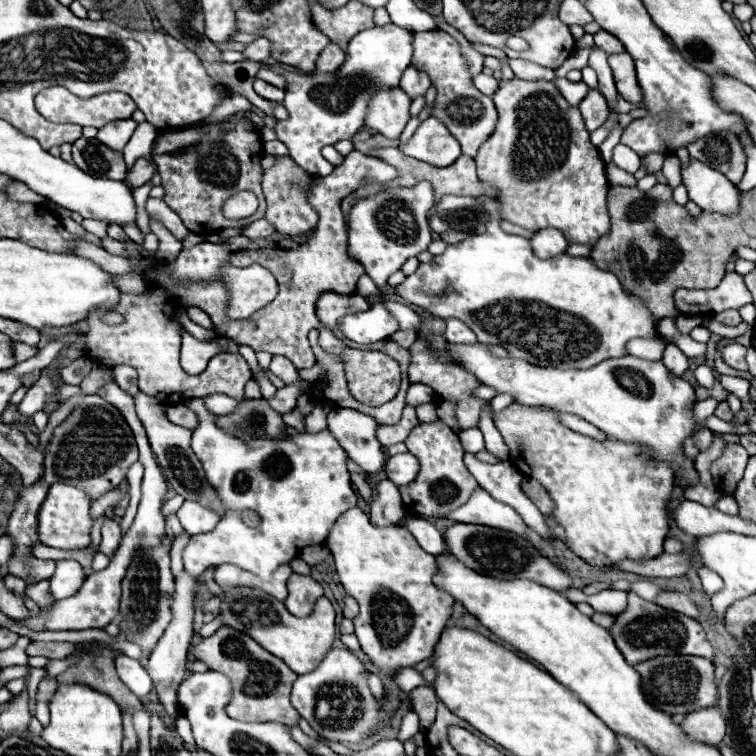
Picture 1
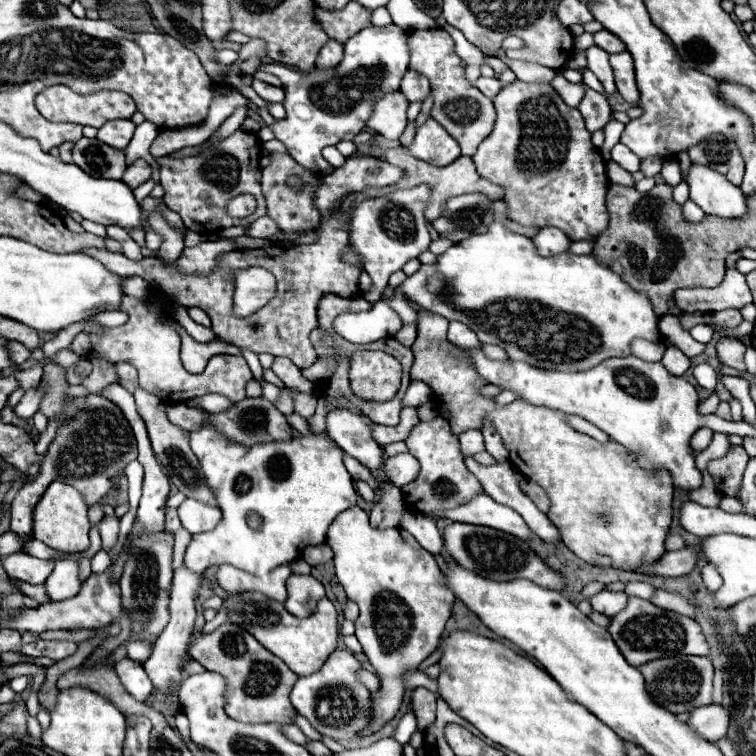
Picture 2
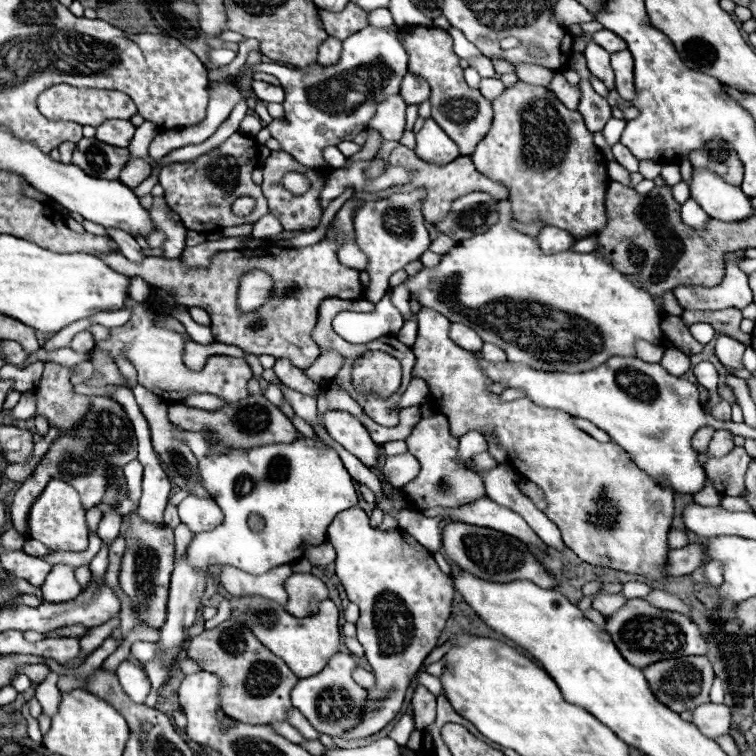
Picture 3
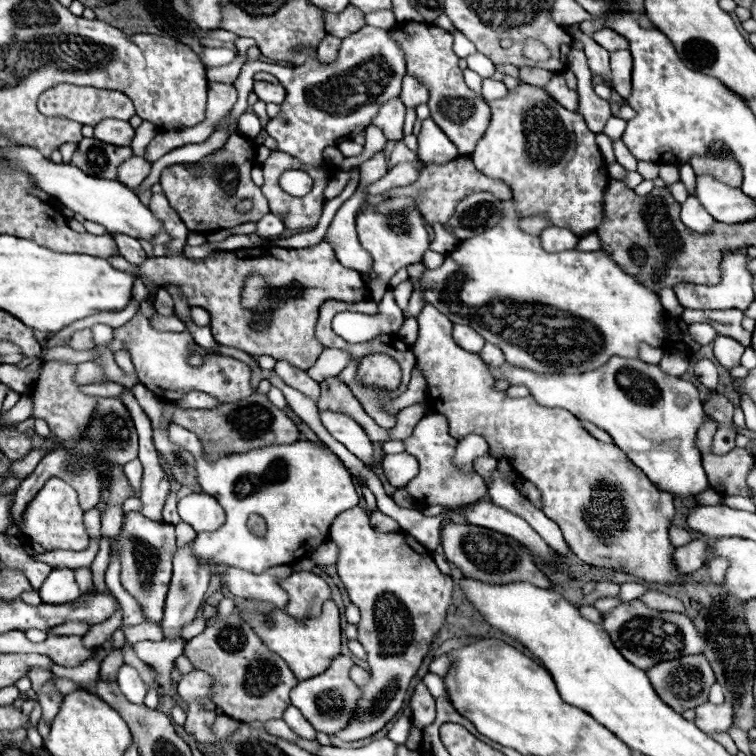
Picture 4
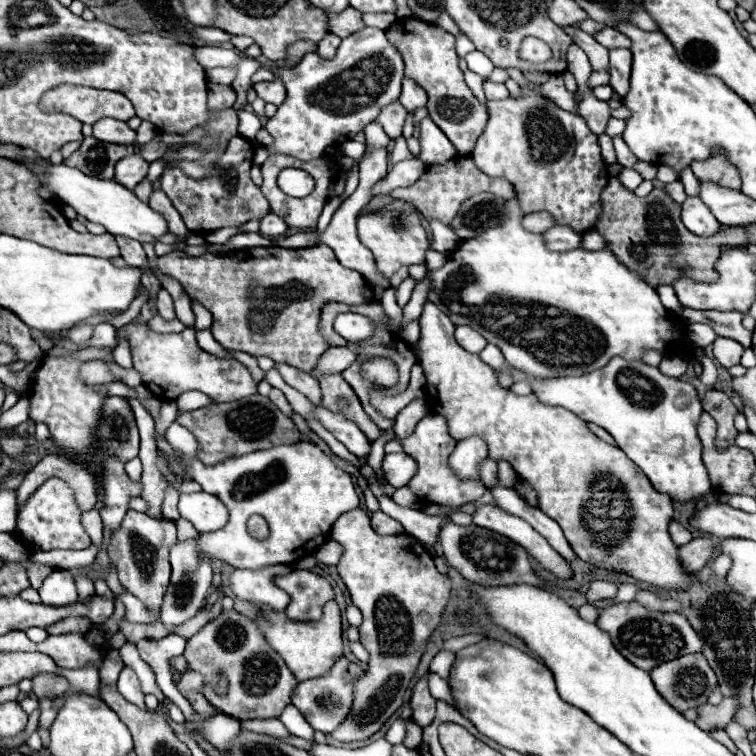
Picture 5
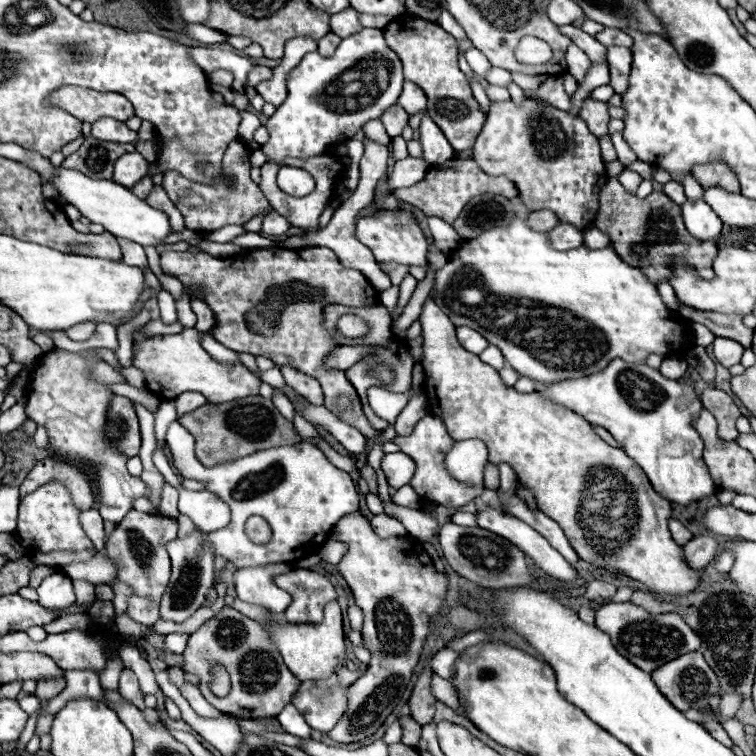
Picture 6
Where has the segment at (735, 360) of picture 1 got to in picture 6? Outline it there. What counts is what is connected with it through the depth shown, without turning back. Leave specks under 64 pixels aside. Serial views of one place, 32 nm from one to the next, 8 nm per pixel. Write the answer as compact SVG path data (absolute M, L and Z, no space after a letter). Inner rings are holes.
M714 338L714 356L716 360L730 368L734 364L740 364L740 358L744 354L744 346L740 346L736 340L730 340L730 338Z

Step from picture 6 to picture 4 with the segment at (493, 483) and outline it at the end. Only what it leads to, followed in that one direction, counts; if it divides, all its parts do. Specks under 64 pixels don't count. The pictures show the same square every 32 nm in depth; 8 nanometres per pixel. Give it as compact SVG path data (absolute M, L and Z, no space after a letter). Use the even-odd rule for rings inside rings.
M482 456L476 460L476 472L482 476L482 478L490 478L496 470L496 460L492 456Z

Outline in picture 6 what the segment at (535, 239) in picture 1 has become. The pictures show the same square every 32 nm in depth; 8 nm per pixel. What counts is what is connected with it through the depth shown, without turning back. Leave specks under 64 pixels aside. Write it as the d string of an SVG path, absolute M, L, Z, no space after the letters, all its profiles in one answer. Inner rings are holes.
M558 224L548 232L552 246L556 250L570 250L572 246L582 246L584 244L584 230L576 228L572 224Z

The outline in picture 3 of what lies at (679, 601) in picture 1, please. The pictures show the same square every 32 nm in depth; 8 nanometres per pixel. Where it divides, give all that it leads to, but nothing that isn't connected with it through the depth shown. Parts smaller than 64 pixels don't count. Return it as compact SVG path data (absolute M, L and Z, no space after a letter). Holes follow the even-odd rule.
M652 590L646 598L644 598L650 606L656 606L660 610L670 610L670 612L680 612L680 614L688 614L688 606L672 594L666 594L662 590Z

